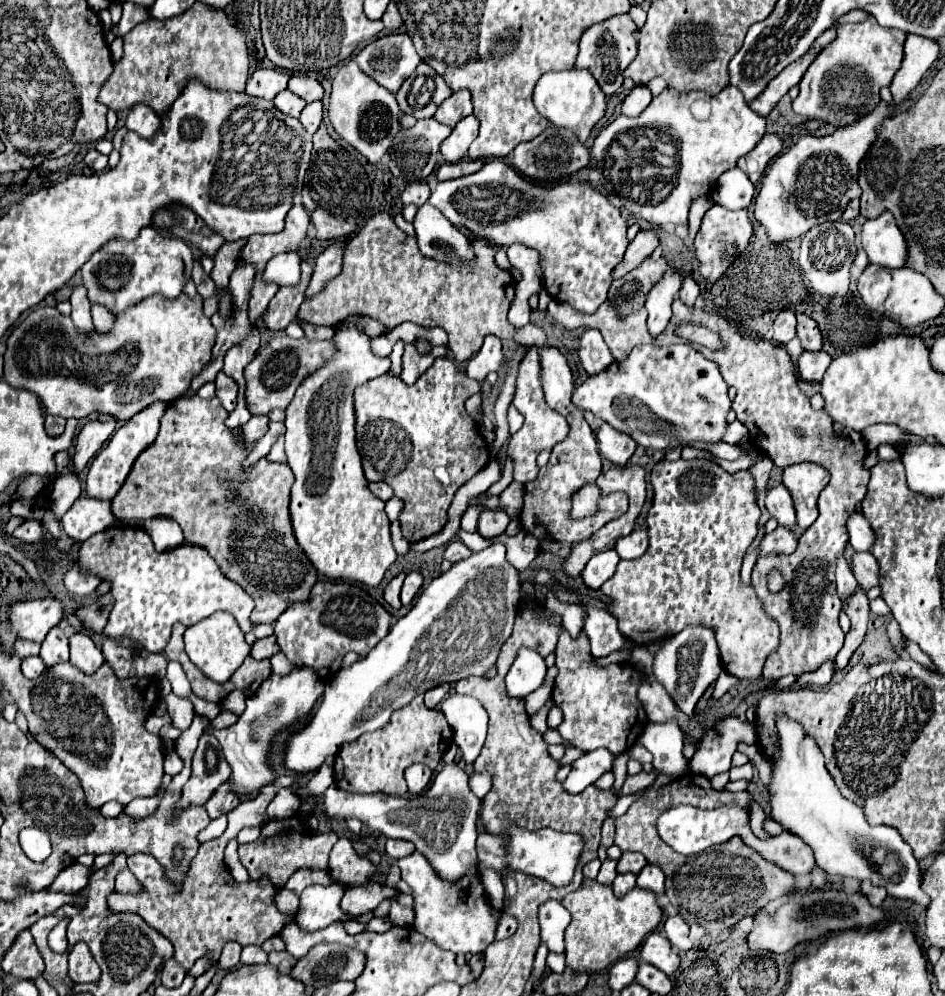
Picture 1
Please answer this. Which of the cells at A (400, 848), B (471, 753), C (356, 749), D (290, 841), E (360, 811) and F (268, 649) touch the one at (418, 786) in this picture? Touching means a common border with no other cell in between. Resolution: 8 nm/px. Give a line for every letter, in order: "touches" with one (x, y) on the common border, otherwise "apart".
A: apart
B: apart
C: touches (410, 766)
D: apart
E: touches (418, 795)
F: apart

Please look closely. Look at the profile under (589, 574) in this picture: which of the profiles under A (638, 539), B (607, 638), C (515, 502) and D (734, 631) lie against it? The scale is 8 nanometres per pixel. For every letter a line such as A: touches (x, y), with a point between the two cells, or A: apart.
A: touches (617, 553)
B: apart
C: apart
D: touches (611, 576)

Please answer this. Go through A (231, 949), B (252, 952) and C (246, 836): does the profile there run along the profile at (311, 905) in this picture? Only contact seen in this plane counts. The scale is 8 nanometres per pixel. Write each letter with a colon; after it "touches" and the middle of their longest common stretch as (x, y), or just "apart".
A: apart
B: apart
C: apart

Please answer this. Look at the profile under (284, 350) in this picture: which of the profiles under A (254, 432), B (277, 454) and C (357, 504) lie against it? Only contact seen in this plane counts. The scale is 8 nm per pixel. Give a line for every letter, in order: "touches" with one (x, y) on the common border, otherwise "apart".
A: touches (259, 415)
B: apart
C: touches (313, 372)

